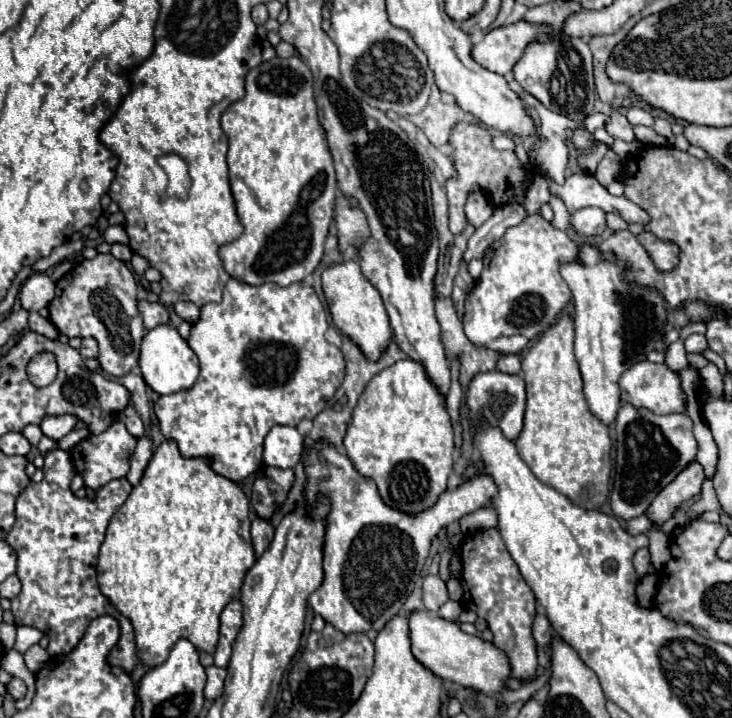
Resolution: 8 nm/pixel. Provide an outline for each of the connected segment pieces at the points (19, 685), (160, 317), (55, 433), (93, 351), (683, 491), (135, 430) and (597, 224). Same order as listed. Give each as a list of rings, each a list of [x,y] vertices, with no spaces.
[[[11,678],[11,682],[7,684],[7,692],[17,700],[17,698],[23,698],[25,696],[25,692],[27,692],[27,686],[25,686],[25,682],[21,680],[21,678]]]
[[[139,300],[139,312],[143,316],[143,324],[147,330],[159,326],[159,324],[165,324],[169,322],[169,312],[163,304],[153,304],[149,300]]]
[[[65,414],[65,416],[47,416],[43,422],[41,422],[41,430],[45,436],[49,436],[51,440],[59,442],[65,434],[69,434],[73,430],[73,426],[77,424],[77,418],[71,416],[71,414]]]
[[[83,338],[79,352],[83,358],[95,358],[97,356],[97,340],[95,338]]]
[[[693,460],[687,464],[685,470],[681,470],[681,474],[671,482],[667,484],[657,496],[655,500],[651,502],[647,514],[651,518],[651,522],[665,522],[667,518],[671,518],[671,514],[687,500],[695,498],[701,494],[701,484],[705,480],[705,472],[703,472],[703,466]]]
[[[131,406],[131,408],[127,408],[127,412],[123,414],[123,422],[125,422],[125,426],[127,426],[127,432],[133,436],[133,438],[143,438],[143,422],[141,422],[141,418],[137,416],[137,412],[135,412],[135,408]]]
[[[581,208],[579,212],[573,214],[573,228],[581,236],[601,236],[603,230],[607,230],[607,220],[605,212],[601,208]]]

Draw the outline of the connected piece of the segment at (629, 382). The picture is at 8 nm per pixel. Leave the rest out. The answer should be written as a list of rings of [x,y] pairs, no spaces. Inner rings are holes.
[[[649,360],[631,366],[621,378],[621,400],[633,404],[635,408],[647,408],[655,414],[683,414],[687,412],[687,394],[681,386],[681,378],[667,364],[653,364]]]

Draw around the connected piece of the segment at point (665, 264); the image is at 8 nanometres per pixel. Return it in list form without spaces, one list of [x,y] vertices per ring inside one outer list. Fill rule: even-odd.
[[[649,232],[641,234],[637,240],[647,248],[647,252],[651,254],[651,258],[653,258],[653,262],[655,262],[655,266],[659,270],[671,270],[679,262],[677,260],[677,248],[675,248],[675,244],[655,240]]]

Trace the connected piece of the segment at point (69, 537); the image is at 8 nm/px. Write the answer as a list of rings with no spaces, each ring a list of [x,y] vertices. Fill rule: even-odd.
[[[55,448],[47,452],[43,466],[43,480],[29,482],[19,494],[15,506],[13,534],[7,534],[7,542],[17,552],[17,576],[21,580],[21,592],[11,600],[11,612],[15,626],[33,626],[49,638],[47,652],[51,656],[67,654],[81,640],[87,624],[101,614],[111,614],[121,624],[121,640],[109,654],[111,666],[121,666],[127,674],[133,674],[139,664],[135,630],[99,590],[97,584],[97,556],[105,540],[105,530],[111,516],[127,500],[131,484],[127,478],[111,480],[95,492],[95,498],[77,498],[71,490],[75,466],[69,452]]]

